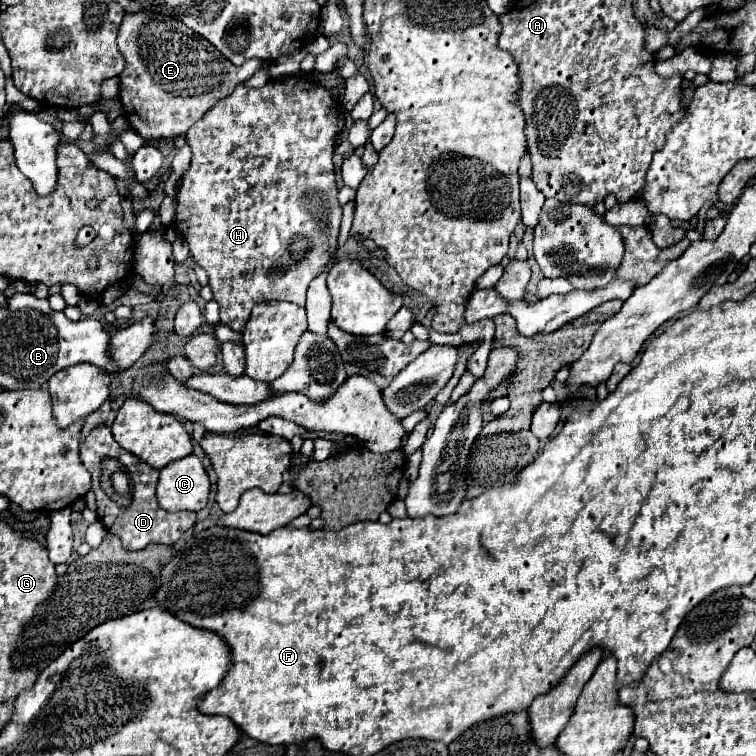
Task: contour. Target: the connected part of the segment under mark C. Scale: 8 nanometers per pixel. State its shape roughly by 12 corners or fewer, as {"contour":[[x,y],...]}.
{"contour":[[197,455],[161,469],[165,511],[199,511],[211,481]]}

